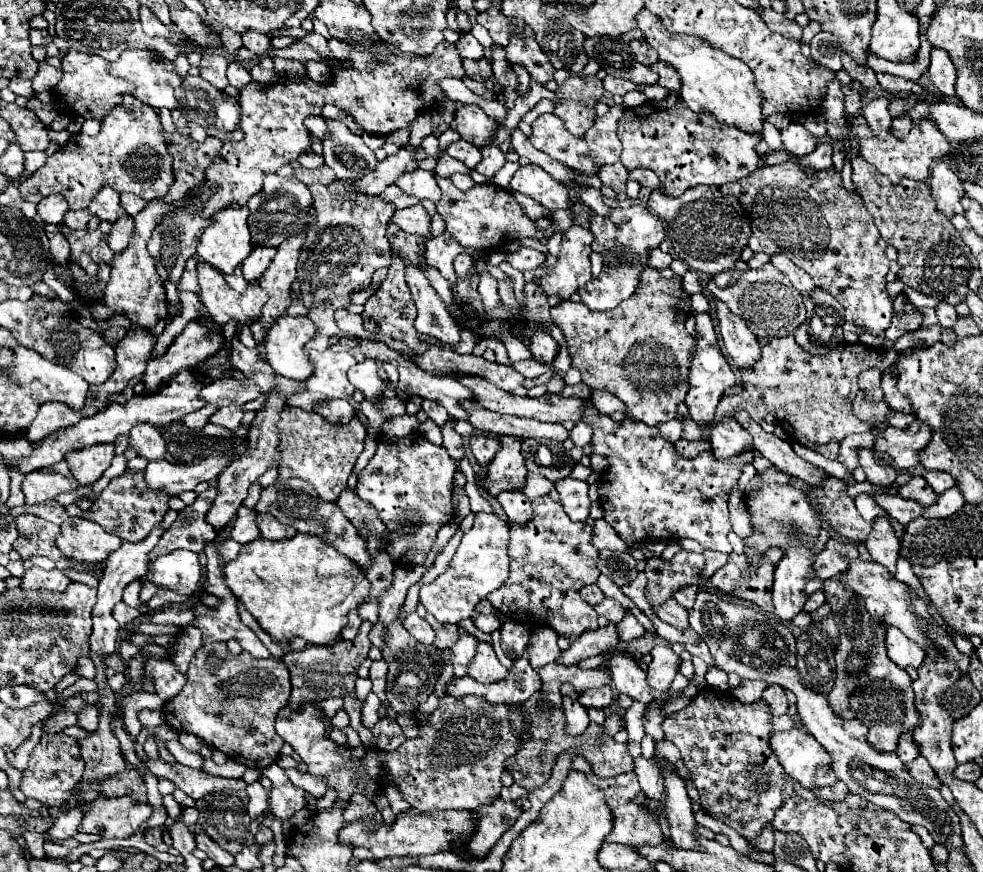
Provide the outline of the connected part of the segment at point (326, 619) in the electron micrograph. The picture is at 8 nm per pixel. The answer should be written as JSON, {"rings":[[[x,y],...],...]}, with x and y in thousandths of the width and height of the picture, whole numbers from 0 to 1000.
{"rings":[[[301,611],[299,616],[289,620],[273,620],[269,616],[254,620],[246,625],[238,643],[228,648],[226,657],[236,680],[260,708],[264,719],[283,735],[307,731],[315,740],[336,740],[344,733],[348,719],[354,714],[354,701],[372,692],[376,682],[376,666],[366,648],[338,630],[338,625],[328,620],[328,616],[311,611]]]}

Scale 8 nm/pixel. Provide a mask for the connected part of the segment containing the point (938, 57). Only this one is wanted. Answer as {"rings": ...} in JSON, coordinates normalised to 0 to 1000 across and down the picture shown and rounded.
{"rings":[[[948,56],[948,68],[944,77],[946,91],[958,109],[973,109],[973,79],[966,65],[958,56]]]}

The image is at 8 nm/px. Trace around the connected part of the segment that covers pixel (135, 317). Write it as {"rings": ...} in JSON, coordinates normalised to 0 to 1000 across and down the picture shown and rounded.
{"rings":[[[153,231],[151,233],[151,240],[142,242],[138,249],[136,249],[136,256],[138,256],[138,274],[132,276],[132,281],[120,290],[114,299],[114,313],[112,313],[112,322],[108,327],[108,334],[106,334],[106,350],[110,354],[124,354],[126,357],[126,364],[132,368],[132,375],[130,380],[136,380],[140,375],[151,375],[153,370],[159,370],[161,366],[167,366],[171,361],[171,354],[167,350],[167,329],[165,329],[165,322],[163,318],[159,315],[159,308],[157,308],[157,302],[155,302],[155,295],[151,295],[151,286],[149,286],[149,279],[153,274],[153,267],[157,263],[157,258],[165,251],[167,244],[175,242],[177,237],[183,237],[187,231],[179,231],[179,233],[167,233],[167,231]]]}

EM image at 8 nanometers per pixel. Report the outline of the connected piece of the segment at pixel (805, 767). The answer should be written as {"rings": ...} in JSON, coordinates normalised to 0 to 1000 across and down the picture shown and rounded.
{"rings":[[[787,838],[783,854],[804,891],[826,907],[830,882],[834,877],[846,875],[842,861],[824,841],[818,838]]]}

